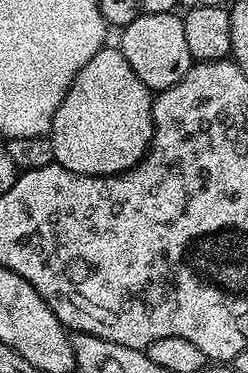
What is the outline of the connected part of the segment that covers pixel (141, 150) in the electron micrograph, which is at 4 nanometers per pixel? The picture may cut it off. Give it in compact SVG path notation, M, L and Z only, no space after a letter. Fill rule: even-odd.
M106 46L101 48L79 70L79 74L71 82L59 110L55 110L53 127L48 133L53 144L53 159L67 170L84 176L117 176L121 172L133 168L144 158L153 140L153 102L155 96L151 89L139 82L139 74L127 66L127 58L123 58L120 47Z

